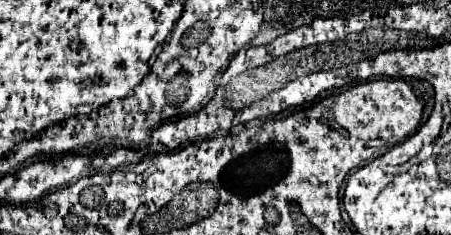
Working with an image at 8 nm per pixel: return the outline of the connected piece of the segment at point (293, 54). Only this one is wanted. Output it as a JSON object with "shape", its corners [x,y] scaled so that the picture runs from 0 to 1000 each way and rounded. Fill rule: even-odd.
{"shape":[[[723,72],[723,89],[692,89],[687,106],[634,132],[594,191],[537,209],[497,302],[479,404],[428,494],[344,549],[335,609],[381,609],[386,630],[437,579],[463,583],[488,549],[510,557],[514,540],[559,506],[599,506],[639,455],[687,438],[718,387],[749,379],[732,370],[732,319],[741,319],[741,302],[758,302],[758,277],[767,268],[803,260],[798,174],[794,106],[754,106],[749,72]],[[732,285],[754,294],[723,302]]]}

